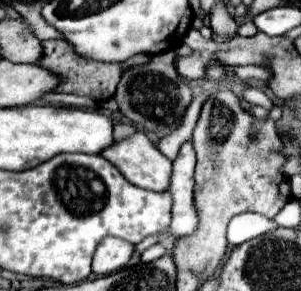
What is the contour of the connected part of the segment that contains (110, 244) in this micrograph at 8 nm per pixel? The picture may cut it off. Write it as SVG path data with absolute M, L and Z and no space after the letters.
M105 237L93 257L93 273L95 275L107 275L117 269L123 269L127 261L133 255L133 245L117 239L117 237Z

